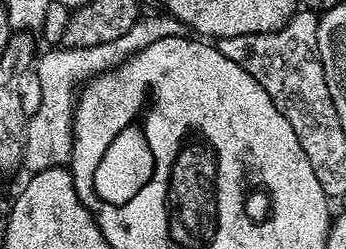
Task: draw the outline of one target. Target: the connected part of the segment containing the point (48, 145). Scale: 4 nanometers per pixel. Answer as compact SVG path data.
M170 16L158 17L140 17L137 24L133 24L133 28L129 28L129 32L125 32L125 36L121 36L121 40L109 40L109 44L97 44L91 48L81 48L73 46L70 48L62 48L63 50L47 50L43 55L38 55L37 61L34 63L33 71L39 77L39 107L30 111L27 120L27 131L25 132L25 144L23 145L23 166L28 171L48 170L54 166L66 167L71 160L71 121L75 118L75 103L77 101L77 91L80 89L84 80L96 78L98 74L105 73L106 70L113 70L119 66L126 58L130 58L137 51L145 49L150 42L156 42L162 38L169 36L184 37L185 27L183 23L178 22Z

